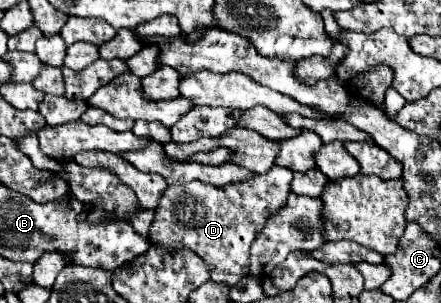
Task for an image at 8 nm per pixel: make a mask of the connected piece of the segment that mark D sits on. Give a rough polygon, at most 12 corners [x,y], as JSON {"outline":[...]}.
{"outline":[[276,165],[222,189],[170,185],[150,241],[192,249],[212,281],[250,271],[252,241],[286,205]]}

